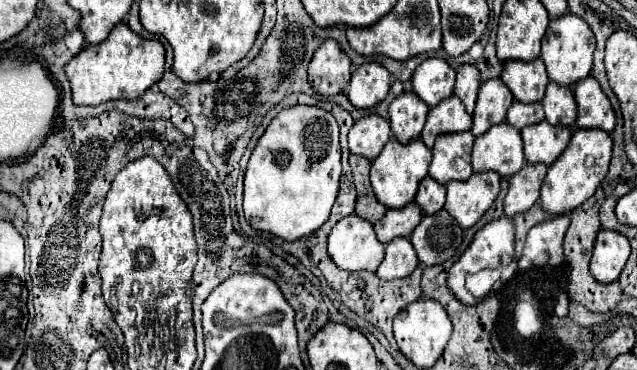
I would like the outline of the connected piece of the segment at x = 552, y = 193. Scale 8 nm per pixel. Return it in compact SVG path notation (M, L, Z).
M576 129L572 133L572 139L564 153L548 167L548 173L544 177L542 189L540 189L540 205L544 211L552 215L570 213L580 203L584 203L598 185L604 181L608 173L608 165L612 159L612 139L602 129Z

